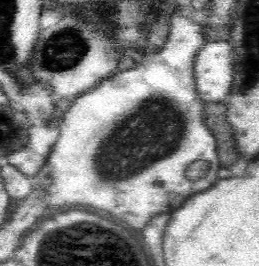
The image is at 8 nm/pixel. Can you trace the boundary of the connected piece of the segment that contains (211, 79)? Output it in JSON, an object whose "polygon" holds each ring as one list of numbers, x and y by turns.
{"polygon":[[229,40,206,41,194,61,199,99,221,102,230,94,234,80,233,46]]}

